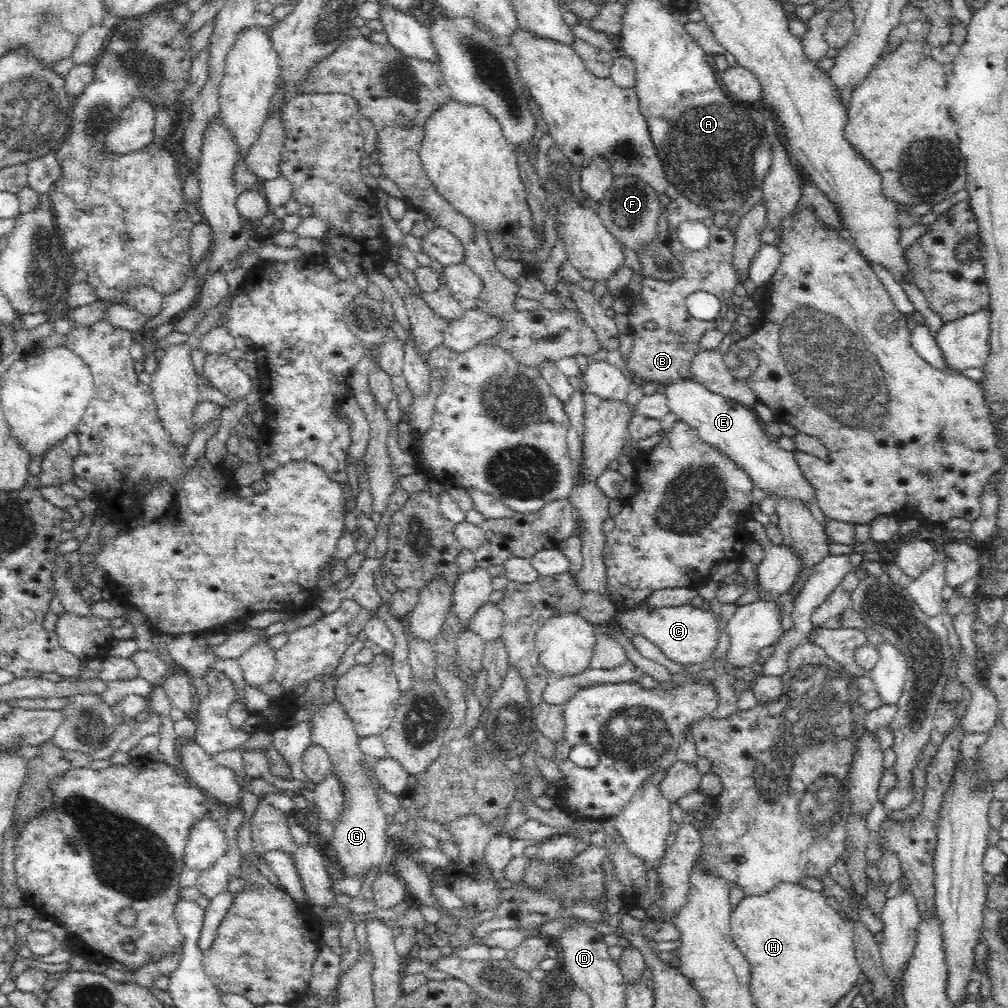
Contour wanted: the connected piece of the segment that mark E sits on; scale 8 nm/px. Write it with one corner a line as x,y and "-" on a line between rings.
692,378
668,384
666,397
670,413
691,426
699,434
700,440
719,449
728,459
739,465
751,477
752,484
764,490
767,496
778,494
792,501
800,501
806,507
816,499
815,488
795,461
797,451
780,448
775,438
768,440
768,436
762,432
757,414
752,414
745,406
740,406
731,399
711,392
699,382
692,382

